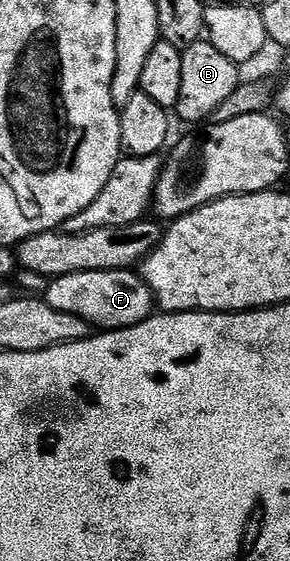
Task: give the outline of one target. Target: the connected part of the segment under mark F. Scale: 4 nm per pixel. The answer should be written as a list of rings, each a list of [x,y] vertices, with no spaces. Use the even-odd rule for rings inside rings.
[[[90,270],[55,277],[49,284],[52,285],[46,299],[51,308],[62,310],[62,314],[74,314],[96,330],[129,328],[148,319],[154,312],[152,291],[136,270]]]

